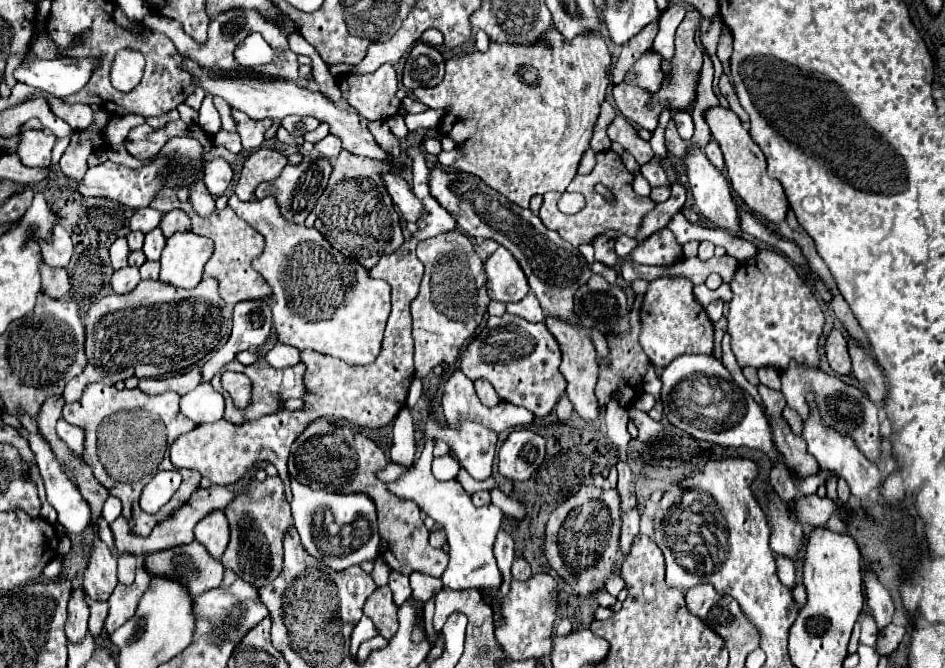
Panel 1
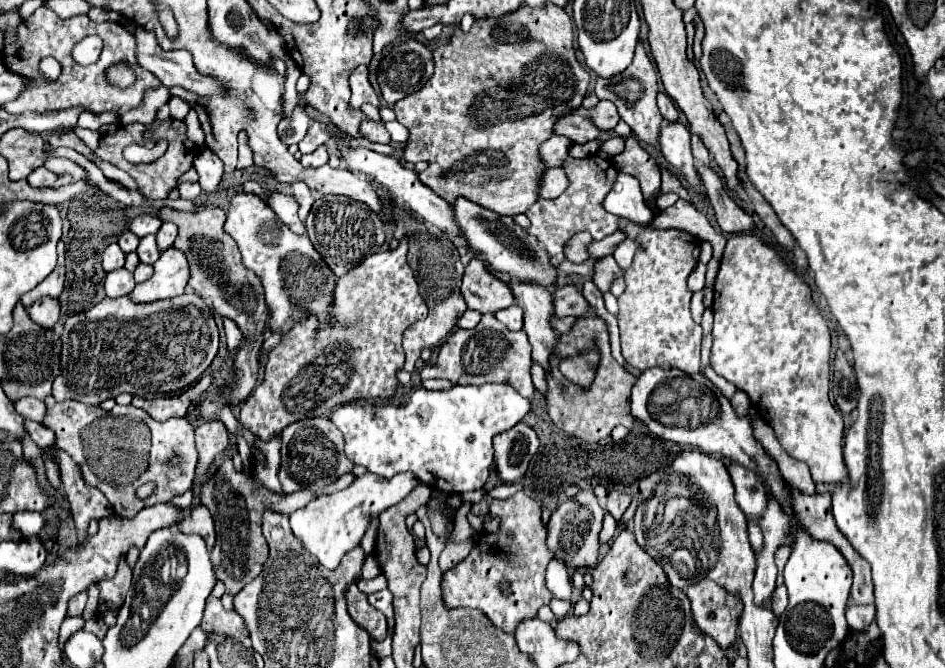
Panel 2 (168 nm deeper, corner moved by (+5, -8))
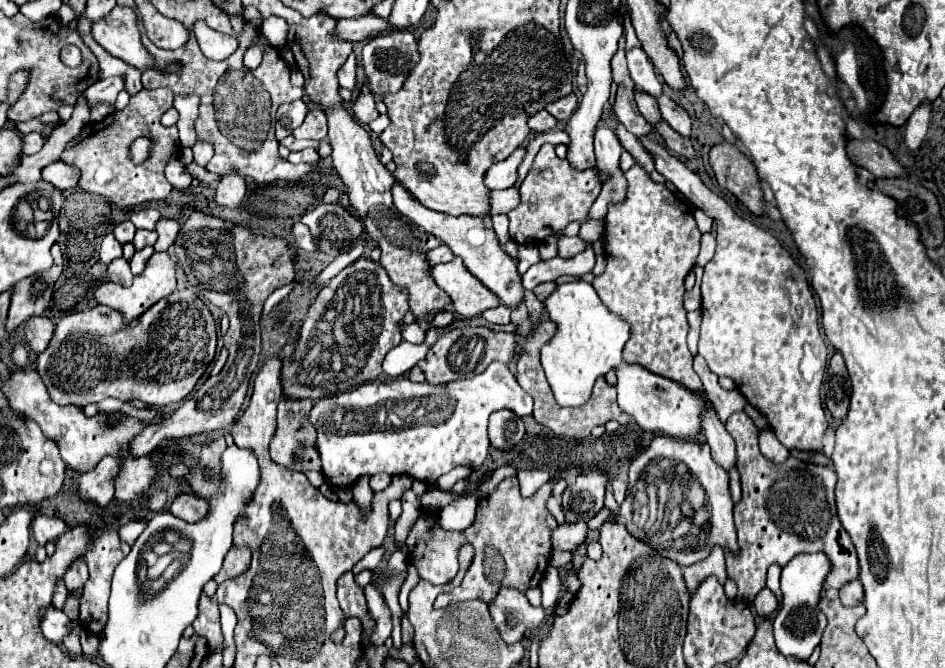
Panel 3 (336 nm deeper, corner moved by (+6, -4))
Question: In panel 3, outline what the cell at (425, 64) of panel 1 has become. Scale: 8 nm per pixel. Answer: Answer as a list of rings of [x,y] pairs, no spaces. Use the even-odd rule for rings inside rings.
[[[392,31],[370,39],[364,47],[364,63],[366,63],[366,79],[372,93],[382,97],[388,93],[396,93],[404,85],[408,73],[416,67],[418,61],[420,61],[418,41],[410,31]]]

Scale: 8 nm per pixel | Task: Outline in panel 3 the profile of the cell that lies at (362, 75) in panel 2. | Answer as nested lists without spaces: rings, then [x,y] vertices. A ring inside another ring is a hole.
[[[350,55],[348,61],[340,67],[340,73],[338,73],[338,79],[340,79],[340,85],[348,91],[356,91],[358,89],[358,81],[356,81],[356,57]]]

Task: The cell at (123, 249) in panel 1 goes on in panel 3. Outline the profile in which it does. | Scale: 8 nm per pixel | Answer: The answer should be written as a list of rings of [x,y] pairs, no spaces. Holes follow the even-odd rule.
[[[110,233],[110,235],[106,235],[104,241],[102,241],[100,261],[108,265],[110,261],[114,261],[114,259],[118,259],[118,257],[122,257],[122,245],[120,245],[120,243],[114,239],[114,235]]]

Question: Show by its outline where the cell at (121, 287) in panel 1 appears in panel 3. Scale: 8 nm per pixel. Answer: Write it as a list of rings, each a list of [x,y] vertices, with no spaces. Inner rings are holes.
[[[120,257],[120,259],[116,259],[108,265],[108,281],[128,287],[128,285],[132,285],[132,279],[134,279],[134,275],[132,275],[130,265],[128,265],[126,259]]]

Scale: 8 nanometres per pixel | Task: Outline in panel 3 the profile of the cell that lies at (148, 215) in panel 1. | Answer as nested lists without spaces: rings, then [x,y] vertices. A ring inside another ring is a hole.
[[[152,207],[140,209],[140,211],[132,213],[132,217],[130,217],[130,221],[134,223],[136,229],[148,229],[148,231],[152,231],[156,227],[158,219],[160,219],[160,213],[156,209],[152,209]]]

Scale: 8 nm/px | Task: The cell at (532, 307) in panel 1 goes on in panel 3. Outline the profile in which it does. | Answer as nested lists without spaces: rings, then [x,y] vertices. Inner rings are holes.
[[[500,305],[494,309],[486,309],[482,315],[484,319],[488,319],[490,323],[498,323],[498,325],[508,325],[510,323],[510,313],[512,309],[508,305]]]

